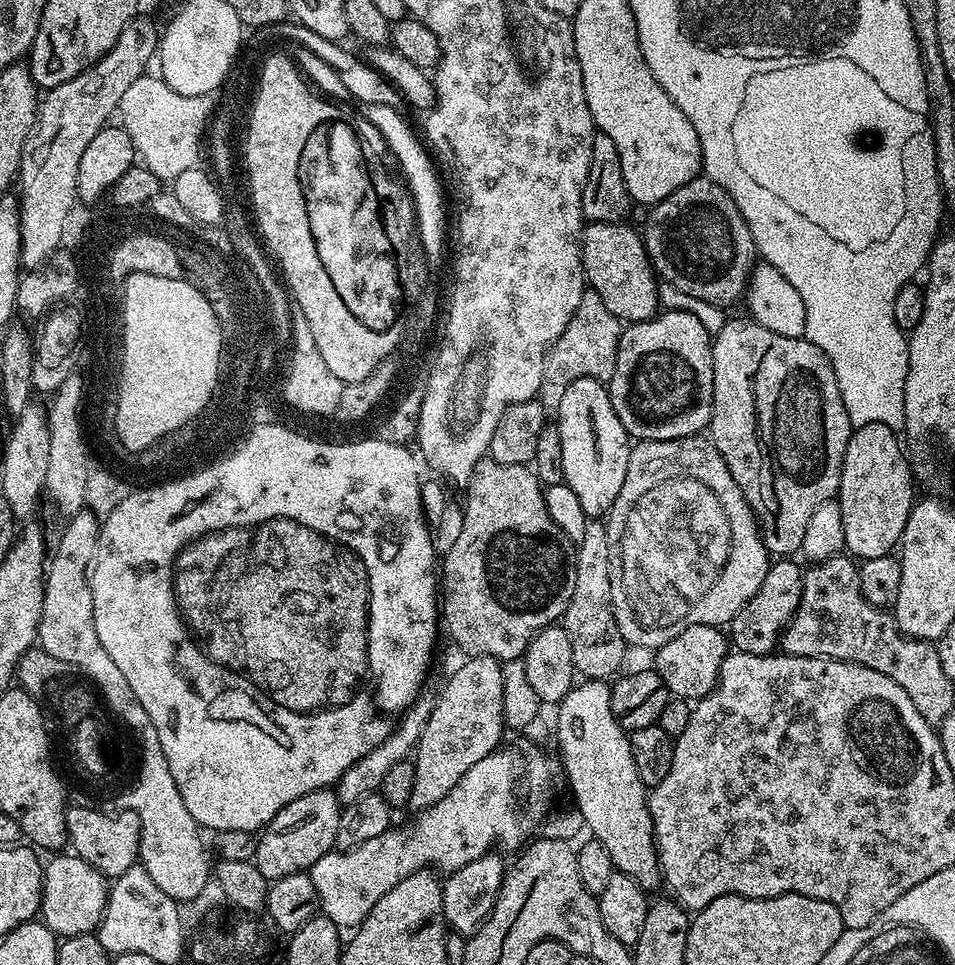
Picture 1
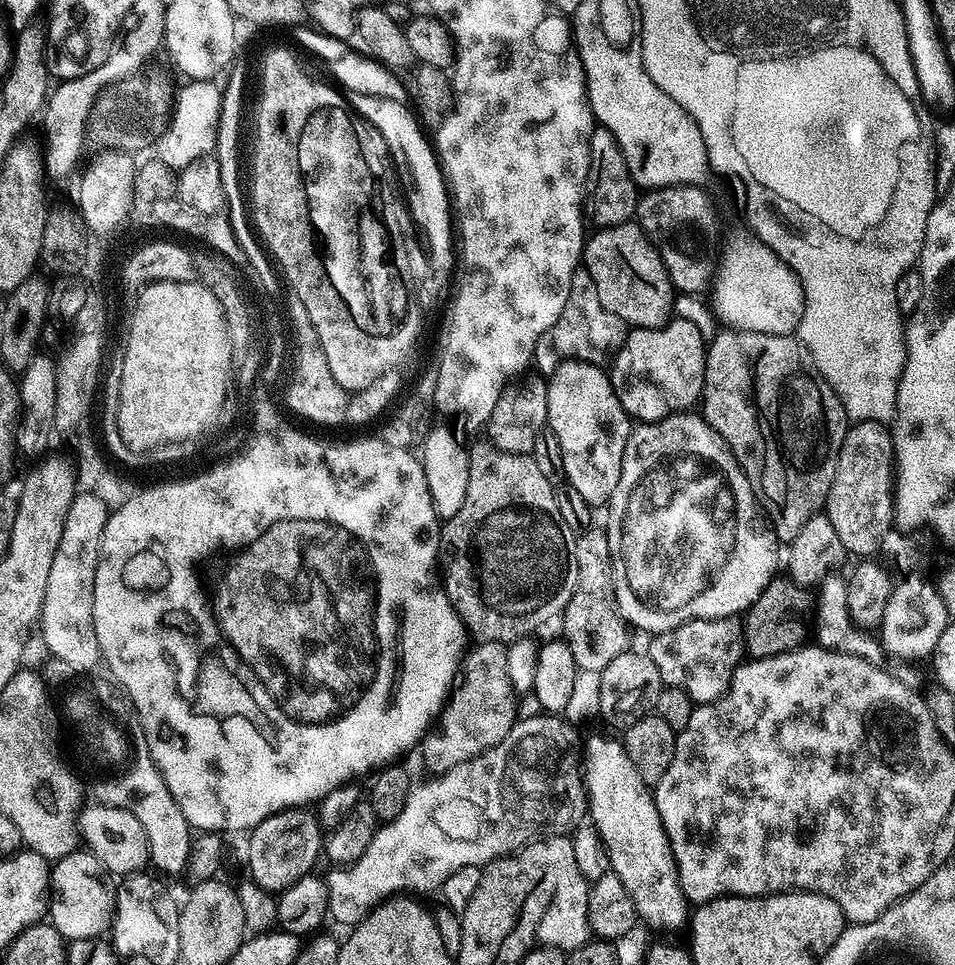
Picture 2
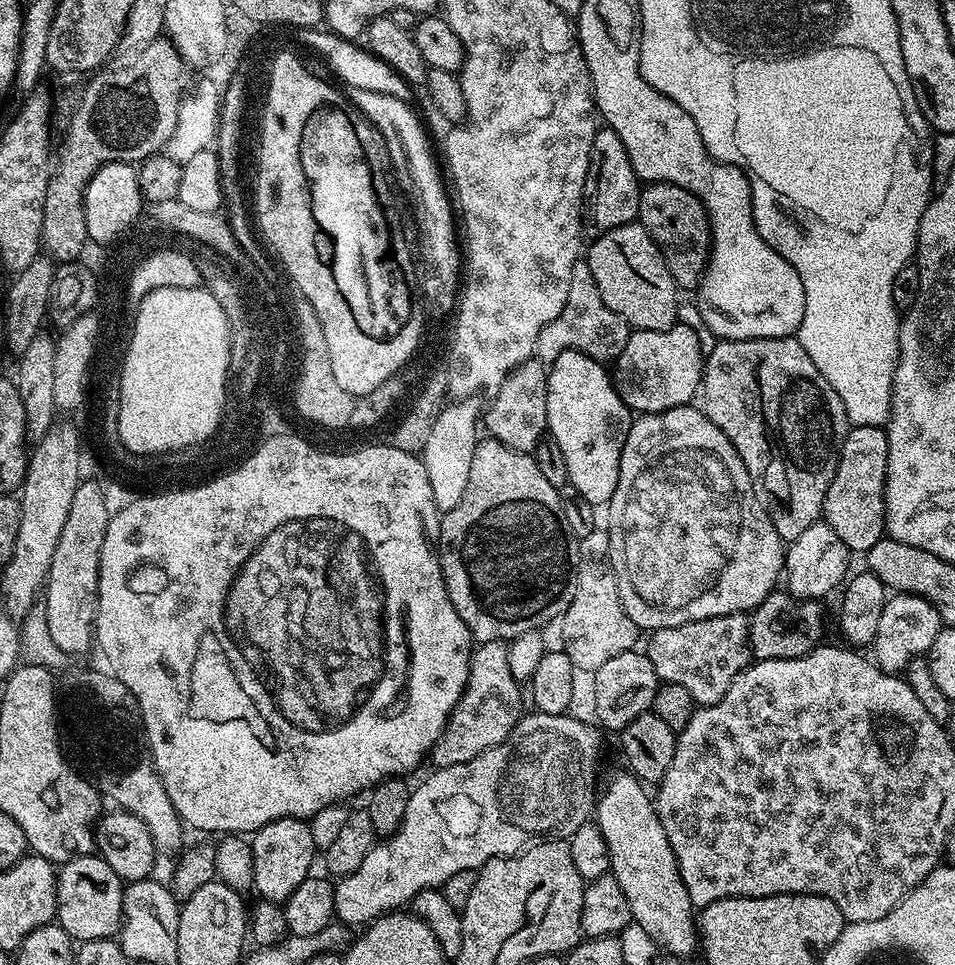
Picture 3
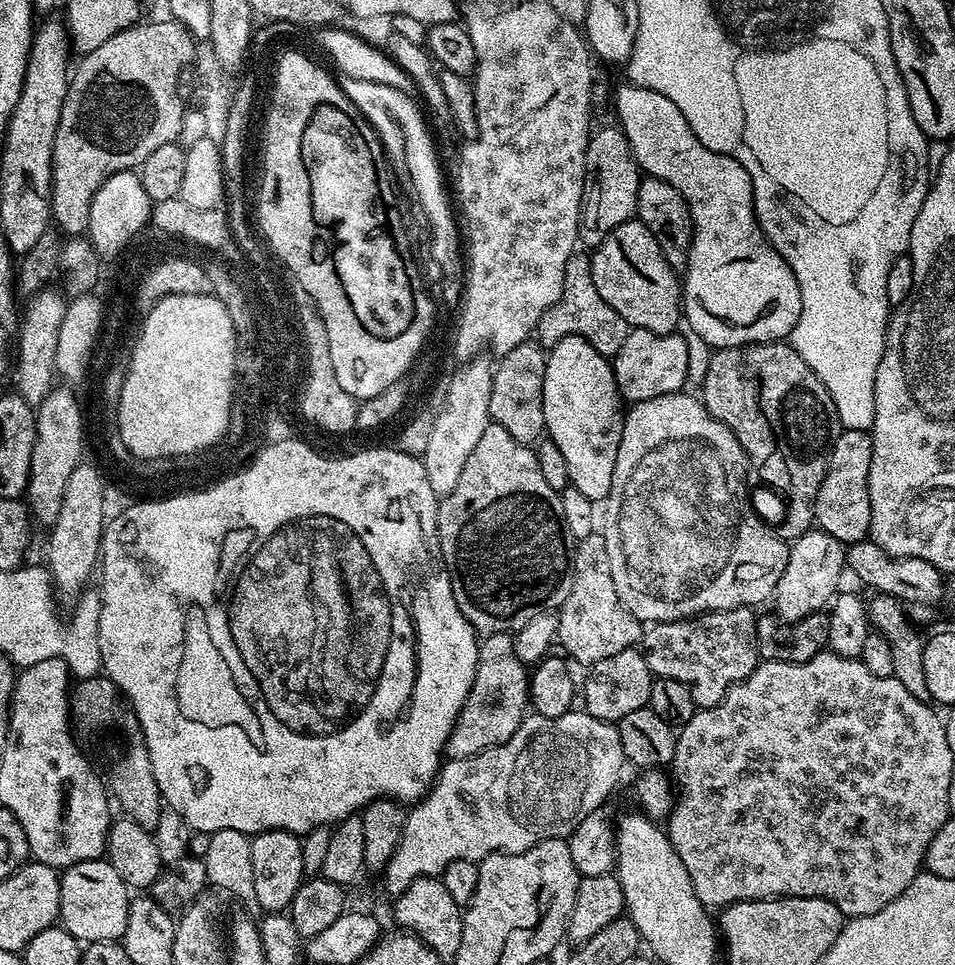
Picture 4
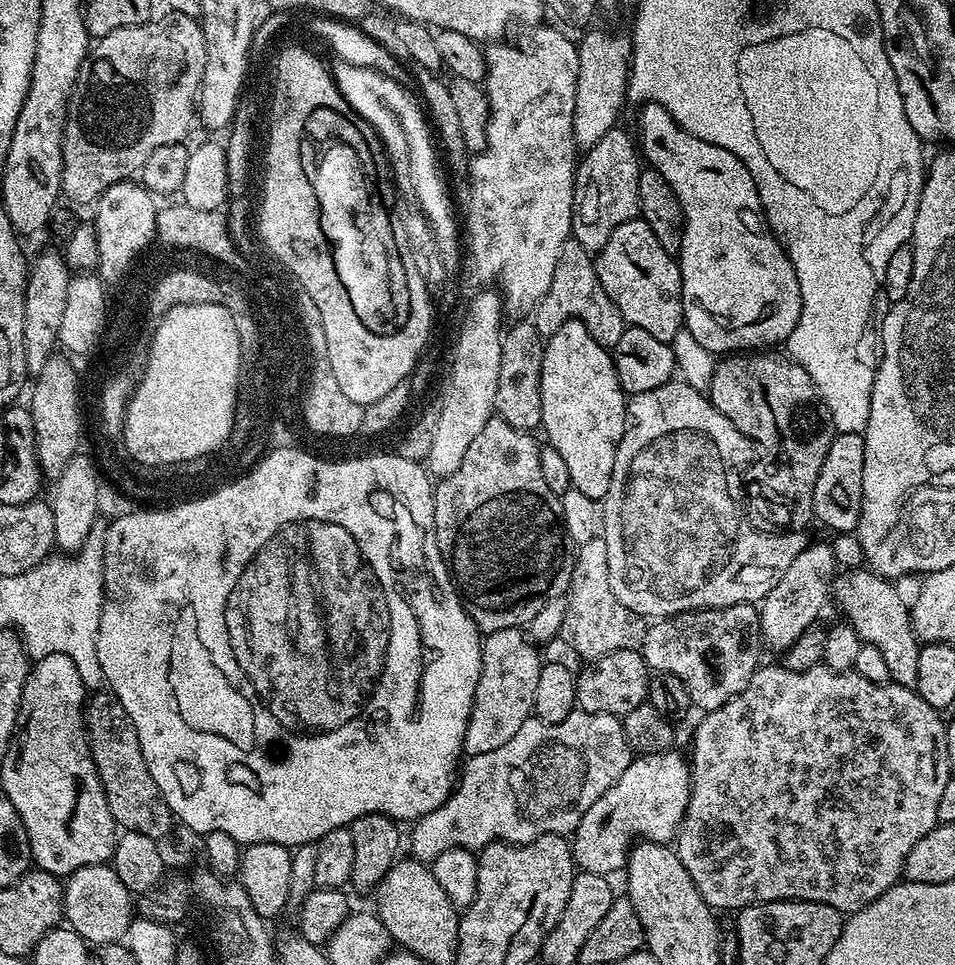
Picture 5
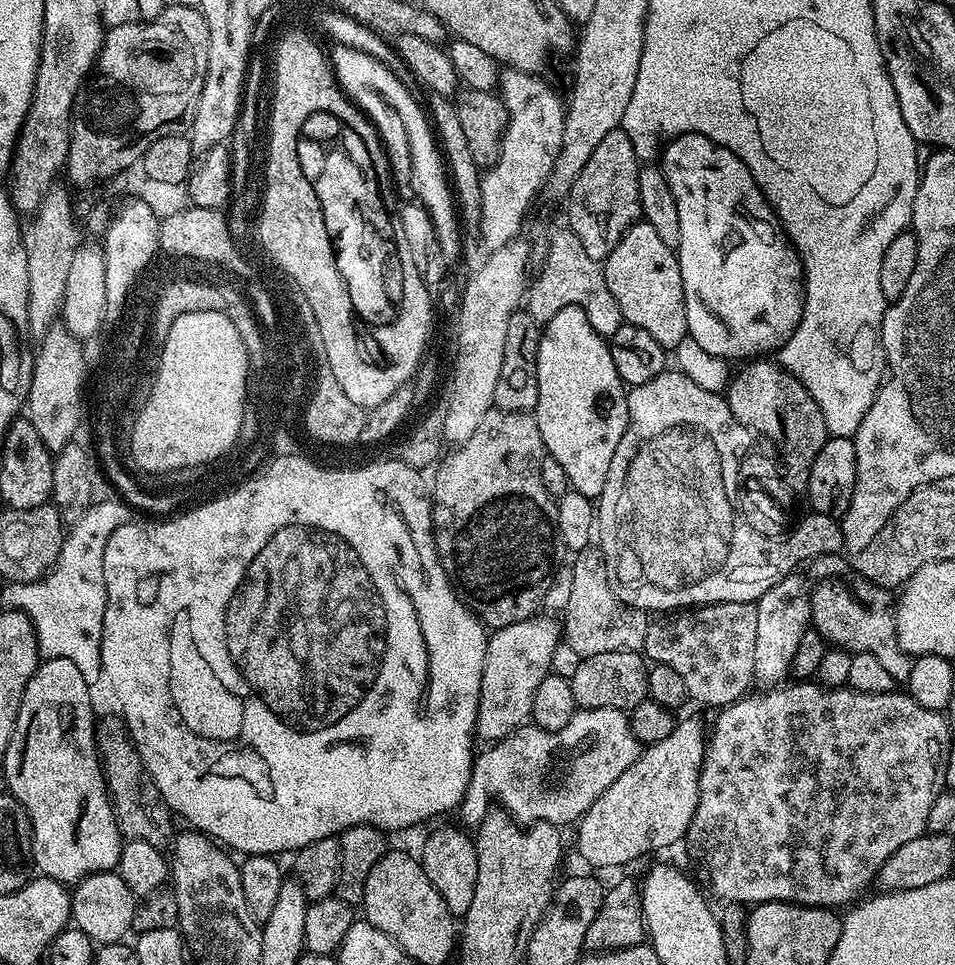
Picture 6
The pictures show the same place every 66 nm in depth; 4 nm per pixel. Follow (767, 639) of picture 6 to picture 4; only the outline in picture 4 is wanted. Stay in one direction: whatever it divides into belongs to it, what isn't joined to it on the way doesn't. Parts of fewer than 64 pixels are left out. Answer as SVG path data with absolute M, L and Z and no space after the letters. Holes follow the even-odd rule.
M810 530L791 541L786 570L782 570L782 578L778 578L774 593L776 612L780 615L777 617L791 622L827 609L841 587L840 575L843 572L846 572L846 548L838 538L819 530Z

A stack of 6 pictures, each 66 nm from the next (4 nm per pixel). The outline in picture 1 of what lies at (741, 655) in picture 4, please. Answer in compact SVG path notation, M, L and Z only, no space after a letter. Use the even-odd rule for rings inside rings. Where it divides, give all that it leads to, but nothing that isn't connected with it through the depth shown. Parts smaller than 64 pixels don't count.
M695 624L686 626L682 634L674 634L670 642L655 649L654 670L662 678L673 697L689 702L701 700L714 690L720 677L722 662L730 655L730 640L715 624Z

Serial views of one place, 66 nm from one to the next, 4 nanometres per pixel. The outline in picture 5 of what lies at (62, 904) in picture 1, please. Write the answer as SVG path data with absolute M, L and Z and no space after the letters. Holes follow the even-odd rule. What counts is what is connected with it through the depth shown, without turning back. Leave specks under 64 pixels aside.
M111 863L82 866L66 877L62 887L62 916L67 927L72 928L92 946L123 941L126 930L134 918L134 896L126 890L126 886L122 886L122 878L118 878Z

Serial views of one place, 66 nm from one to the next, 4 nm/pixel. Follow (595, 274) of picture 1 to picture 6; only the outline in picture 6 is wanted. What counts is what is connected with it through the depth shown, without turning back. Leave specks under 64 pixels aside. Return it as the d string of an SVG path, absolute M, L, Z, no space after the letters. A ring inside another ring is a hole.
M643 222L631 224L618 238L618 246L603 260L602 267L606 286L610 286L610 294L614 294L618 310L622 310L625 324L646 330L666 350L675 350L678 342L689 339L680 258L662 242L654 226Z

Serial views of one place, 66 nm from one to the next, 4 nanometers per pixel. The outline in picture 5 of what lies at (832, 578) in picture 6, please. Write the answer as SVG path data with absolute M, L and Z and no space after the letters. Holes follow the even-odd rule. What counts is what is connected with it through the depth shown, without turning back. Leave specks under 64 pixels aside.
M848 570L834 584L834 604L845 612L847 624L855 630L861 642L878 646L886 661L889 681L903 688L915 689L918 682L918 654L922 642L912 628L909 601L900 597L897 585L877 576L871 570Z

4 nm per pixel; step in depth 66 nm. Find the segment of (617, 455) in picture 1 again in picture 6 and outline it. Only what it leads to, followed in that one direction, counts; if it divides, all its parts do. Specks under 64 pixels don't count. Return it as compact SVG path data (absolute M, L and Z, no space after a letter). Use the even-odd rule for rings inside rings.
M578 306L558 310L558 314L543 325L538 342L538 402L534 415L545 453L566 470L571 491L598 498L602 486L606 486L606 474L610 474L610 458L614 458L614 450L618 450L618 442L622 442L622 434L628 425L628 398L626 385L608 349L608 340L590 326L590 318L586 318Z

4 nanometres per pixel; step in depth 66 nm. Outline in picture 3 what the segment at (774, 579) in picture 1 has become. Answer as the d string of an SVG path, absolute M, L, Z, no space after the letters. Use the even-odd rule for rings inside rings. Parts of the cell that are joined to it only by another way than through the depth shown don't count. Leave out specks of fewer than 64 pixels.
M773 590L757 608L752 609L748 622L748 646L756 660L785 660L811 652L824 636L824 608L820 600L798 600L784 590Z

